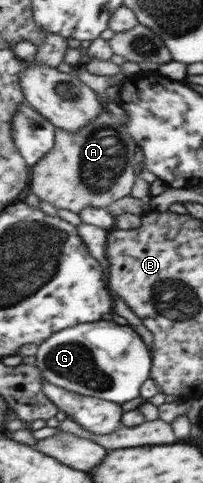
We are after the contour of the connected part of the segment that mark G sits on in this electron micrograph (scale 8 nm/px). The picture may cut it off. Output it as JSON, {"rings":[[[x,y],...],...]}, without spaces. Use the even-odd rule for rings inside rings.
{"rings":[[[98,320],[93,323],[81,323],[57,331],[51,338],[39,344],[34,354],[34,366],[40,371],[41,377],[47,382],[64,388],[69,392],[76,392],[81,396],[97,397],[121,405],[139,396],[139,386],[147,380],[149,366],[149,352],[143,346],[141,338],[137,336],[131,326],[113,324],[109,320]]]}

